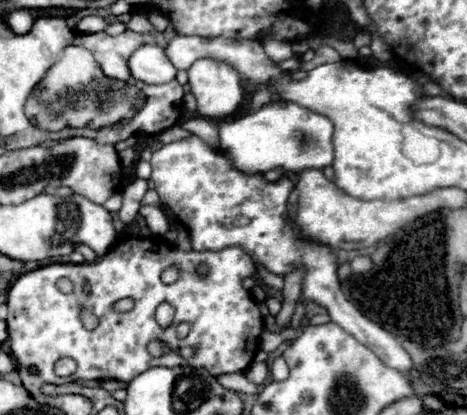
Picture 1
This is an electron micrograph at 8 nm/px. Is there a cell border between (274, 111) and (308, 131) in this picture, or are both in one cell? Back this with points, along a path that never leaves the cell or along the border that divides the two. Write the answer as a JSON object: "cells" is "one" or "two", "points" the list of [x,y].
{"cells":"one","points":[[292,120]]}

